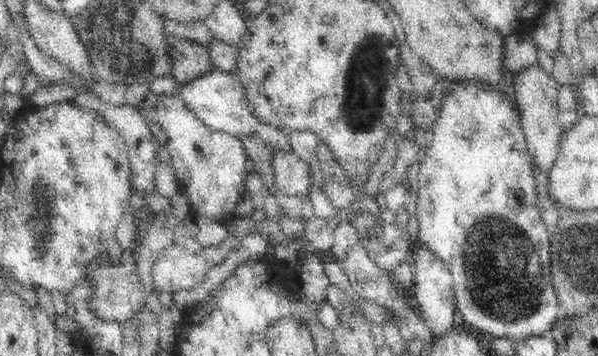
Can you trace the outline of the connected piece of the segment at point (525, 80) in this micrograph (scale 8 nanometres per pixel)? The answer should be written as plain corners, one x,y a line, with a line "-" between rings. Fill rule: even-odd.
539,65
530,66
528,69
516,73
513,82
515,102
520,113
520,121
527,139
529,154
534,158
542,172
548,174
553,168
557,156
559,156
560,140
565,130
565,128
559,126
557,120
557,114
559,114
558,83
552,75
545,72

